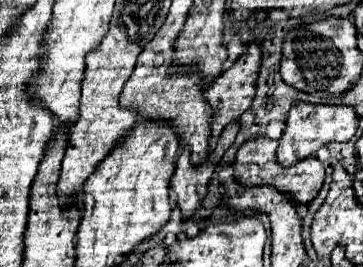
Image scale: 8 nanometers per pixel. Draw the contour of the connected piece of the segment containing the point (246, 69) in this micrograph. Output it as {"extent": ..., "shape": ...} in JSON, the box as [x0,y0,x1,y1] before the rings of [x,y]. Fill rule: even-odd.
{"extent":[206,44,262,152],"shape":[[[248,44],[246,46],[248,52],[244,56],[240,56],[230,70],[222,72],[206,90],[206,102],[210,104],[212,108],[212,120],[210,120],[210,128],[212,128],[212,136],[210,136],[210,146],[208,146],[208,152],[214,150],[222,130],[236,122],[250,106],[252,106],[252,100],[254,100],[254,94],[256,94],[256,78],[258,78],[258,72],[260,72],[260,64],[262,64],[262,52],[260,52],[260,46],[258,44]]]}

